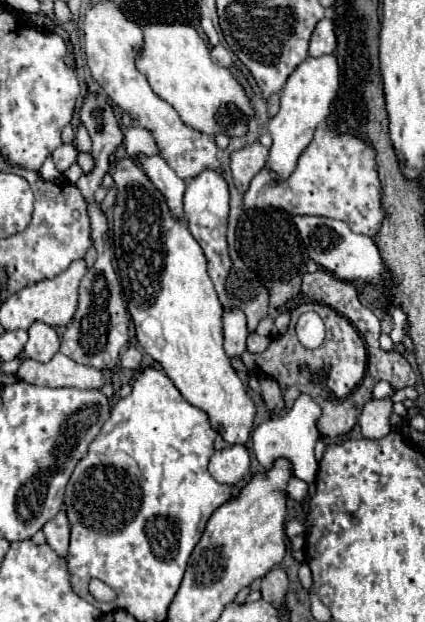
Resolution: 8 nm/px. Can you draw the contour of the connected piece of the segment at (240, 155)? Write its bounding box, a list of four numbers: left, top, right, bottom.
[231,141,267,193]

